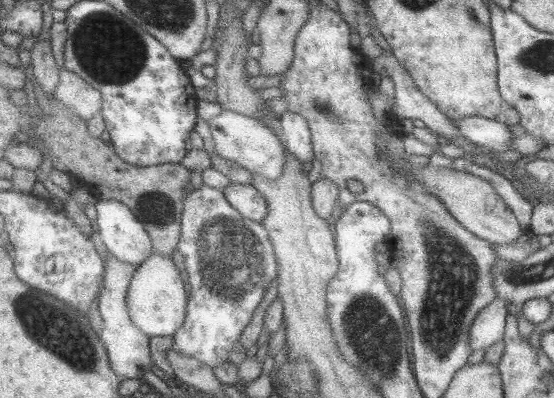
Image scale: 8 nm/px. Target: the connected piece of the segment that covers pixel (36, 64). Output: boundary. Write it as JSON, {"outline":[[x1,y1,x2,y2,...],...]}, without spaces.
{"outline":[[40,41,33,46,31,51,32,74,48,98,54,95,58,83,60,83,59,70,56,59,53,57,53,50,50,41]]}

